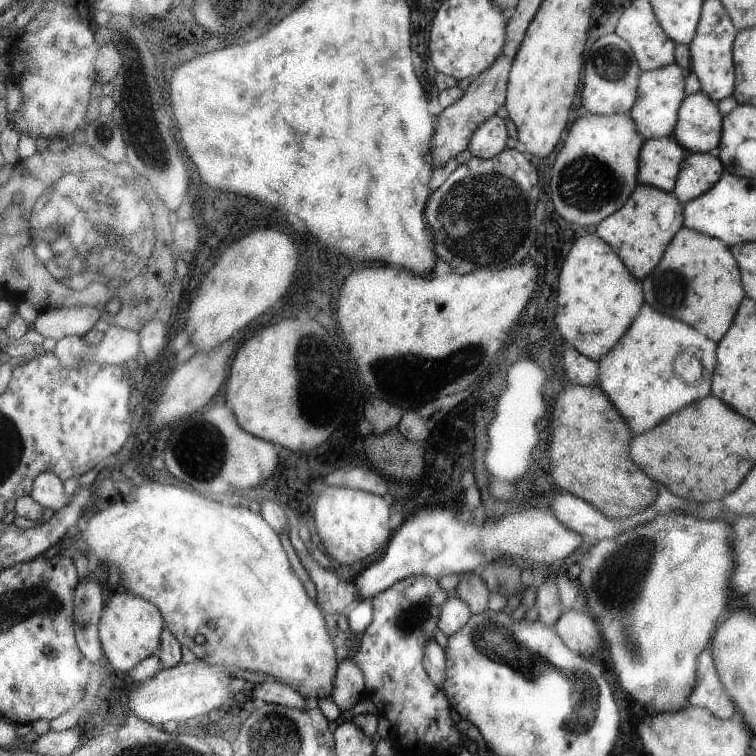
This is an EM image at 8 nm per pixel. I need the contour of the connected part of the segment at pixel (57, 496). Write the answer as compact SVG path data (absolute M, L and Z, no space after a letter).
M44 472L34 480L31 498L43 509L50 508L55 512L62 509L70 501L63 489L63 482L52 472Z

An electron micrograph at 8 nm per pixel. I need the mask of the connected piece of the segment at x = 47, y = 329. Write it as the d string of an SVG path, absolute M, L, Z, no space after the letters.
M90 306L49 309L38 312L34 330L43 339L60 341L70 336L85 338L102 316L100 310Z

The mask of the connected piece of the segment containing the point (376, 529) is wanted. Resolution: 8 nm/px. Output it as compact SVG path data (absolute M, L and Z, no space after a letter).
M332 486L322 492L314 508L320 550L342 566L372 556L390 539L388 504L379 495L347 487Z

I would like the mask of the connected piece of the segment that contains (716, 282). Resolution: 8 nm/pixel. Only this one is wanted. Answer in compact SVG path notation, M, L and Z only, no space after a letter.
M685 226L677 233L678 240L672 240L657 268L643 279L645 303L666 316L690 324L717 342L729 332L742 300L748 296L742 284L740 266L722 240Z

